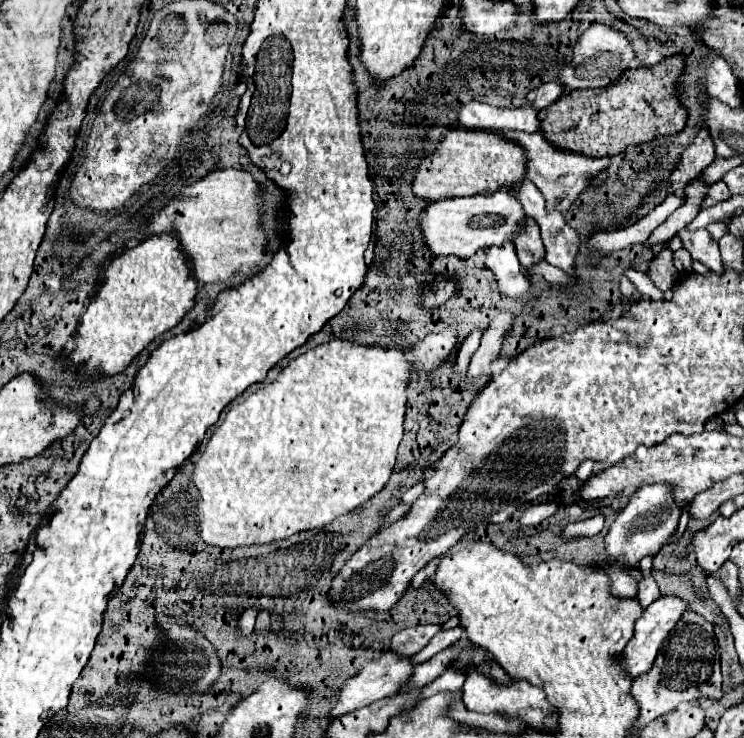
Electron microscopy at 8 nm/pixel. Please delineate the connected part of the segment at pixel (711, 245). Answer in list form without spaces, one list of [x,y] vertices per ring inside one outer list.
[[[682,228],[678,232],[678,236],[680,236],[684,248],[692,254],[692,260],[702,262],[714,274],[724,274],[724,262],[722,262],[720,252],[718,252],[718,242],[712,240],[712,236],[708,234],[706,228],[700,228],[696,232]]]

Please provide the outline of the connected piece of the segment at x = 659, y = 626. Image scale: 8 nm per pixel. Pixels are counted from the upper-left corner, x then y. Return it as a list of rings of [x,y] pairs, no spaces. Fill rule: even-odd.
[[[660,596],[656,602],[652,602],[644,610],[644,614],[640,616],[640,620],[636,620],[634,636],[626,644],[626,650],[624,650],[626,670],[630,672],[630,676],[636,678],[636,676],[640,676],[640,674],[644,674],[644,672],[648,672],[652,668],[652,662],[656,660],[656,654],[660,652],[660,646],[662,646],[664,638],[670,634],[670,630],[676,626],[676,622],[682,618],[682,614],[686,610],[688,610],[688,604],[680,596]]]

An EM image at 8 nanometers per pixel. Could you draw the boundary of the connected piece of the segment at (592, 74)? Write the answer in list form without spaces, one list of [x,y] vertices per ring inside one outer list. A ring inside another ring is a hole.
[[[596,24],[580,36],[580,40],[574,46],[574,58],[572,58],[570,66],[566,66],[560,72],[558,80],[568,90],[602,88],[602,86],[608,86],[608,82],[614,82],[620,74],[624,74],[630,68],[632,60],[634,60],[634,50],[630,46],[628,36],[622,30],[616,30],[612,26]]]

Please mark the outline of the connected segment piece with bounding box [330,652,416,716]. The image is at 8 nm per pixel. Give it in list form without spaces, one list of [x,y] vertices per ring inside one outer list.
[[[386,652],[382,654],[378,660],[372,660],[368,662],[356,676],[352,676],[348,682],[344,682],[342,690],[340,690],[340,698],[338,698],[338,704],[334,706],[334,710],[330,712],[332,716],[342,716],[342,714],[348,714],[356,708],[362,708],[362,706],[368,706],[380,698],[386,698],[390,694],[396,694],[400,690],[400,686],[404,686],[412,672],[414,672],[414,660],[410,656],[402,656],[398,652]]]

